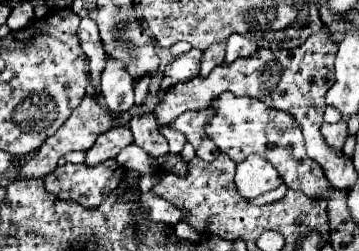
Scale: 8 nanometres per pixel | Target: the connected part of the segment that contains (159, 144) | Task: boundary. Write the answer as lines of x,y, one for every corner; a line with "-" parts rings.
154,116
134,118
130,122
130,130
134,132
134,144
138,144
148,156
158,158
158,156
168,154
168,142
162,136

